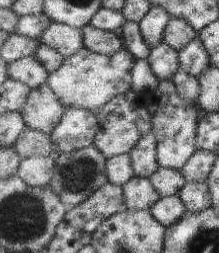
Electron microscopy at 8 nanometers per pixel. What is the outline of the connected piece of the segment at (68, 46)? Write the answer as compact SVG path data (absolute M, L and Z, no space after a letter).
M54 21L52 28L48 28L47 35L44 36L42 42L59 49L66 59L87 48L82 28L74 28L58 21Z

